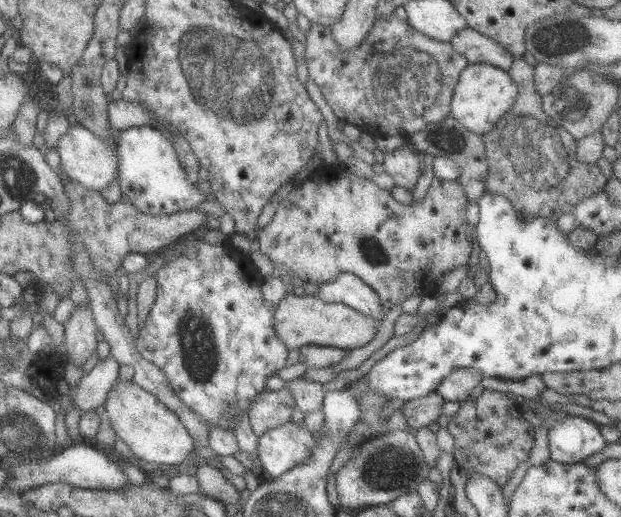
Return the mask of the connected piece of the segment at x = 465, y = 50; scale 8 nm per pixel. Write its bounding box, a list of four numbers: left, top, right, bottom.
[449,27,513,71]

